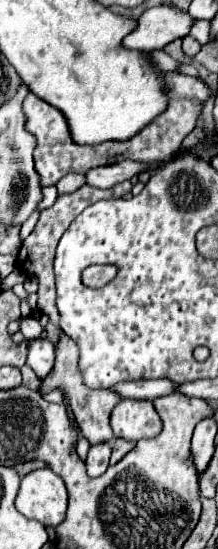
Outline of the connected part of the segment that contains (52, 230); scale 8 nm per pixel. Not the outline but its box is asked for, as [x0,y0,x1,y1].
[17,181,131,325]

